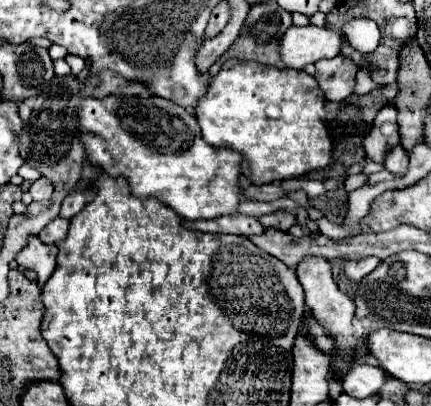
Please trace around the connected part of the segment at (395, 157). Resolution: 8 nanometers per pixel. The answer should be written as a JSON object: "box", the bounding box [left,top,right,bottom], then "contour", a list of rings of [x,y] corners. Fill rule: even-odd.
{"box":[384,146,408,176],"contour":[[[396,146],[390,150],[390,154],[386,156],[386,162],[384,162],[384,168],[392,174],[398,174],[398,176],[404,176],[406,174],[406,168],[408,168],[408,152],[404,152],[404,148]]]}

